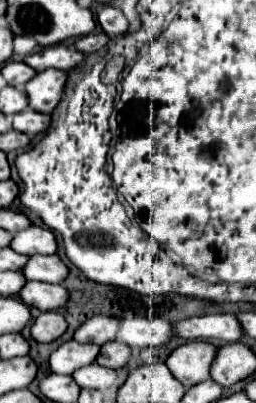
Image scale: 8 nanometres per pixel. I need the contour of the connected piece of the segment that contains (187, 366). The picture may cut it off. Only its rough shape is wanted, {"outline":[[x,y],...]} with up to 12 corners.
{"outline":[[191,341],[165,363],[177,381],[193,387],[209,379],[215,345]]}

